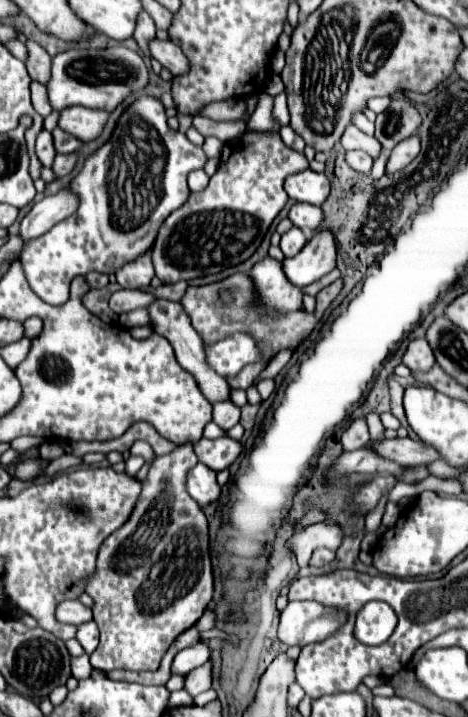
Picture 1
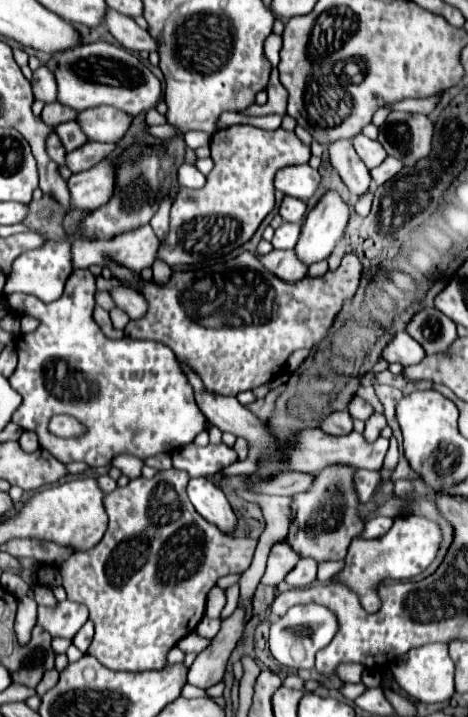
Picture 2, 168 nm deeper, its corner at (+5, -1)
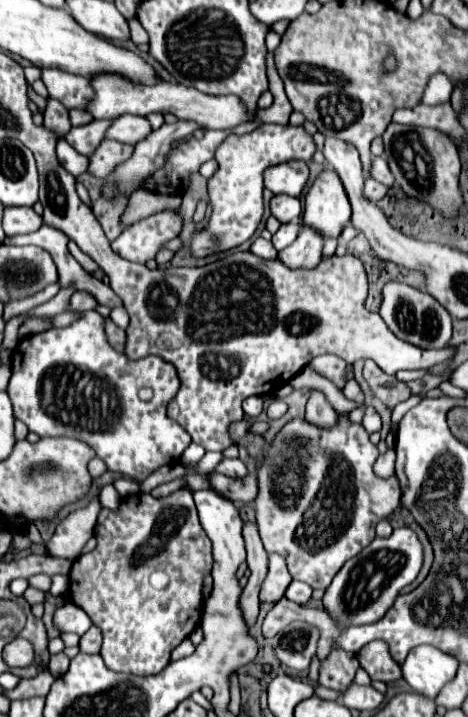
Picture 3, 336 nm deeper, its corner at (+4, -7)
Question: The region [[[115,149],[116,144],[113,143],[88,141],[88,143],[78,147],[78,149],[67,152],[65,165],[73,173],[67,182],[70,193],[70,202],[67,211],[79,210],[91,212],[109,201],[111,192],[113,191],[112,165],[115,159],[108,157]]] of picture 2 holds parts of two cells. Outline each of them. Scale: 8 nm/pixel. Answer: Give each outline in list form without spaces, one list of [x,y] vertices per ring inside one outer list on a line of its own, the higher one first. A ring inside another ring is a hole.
[[[88,141],[85,145],[74,149],[74,151],[67,152],[65,156],[65,165],[69,167],[71,173],[80,173],[80,171],[87,171],[92,169],[94,165],[97,165],[109,157],[110,153],[116,149],[116,144],[113,143],[98,143]]]
[[[106,157],[92,169],[71,175],[67,182],[70,193],[67,211],[91,212],[109,201],[114,183],[112,174],[114,160]]]

